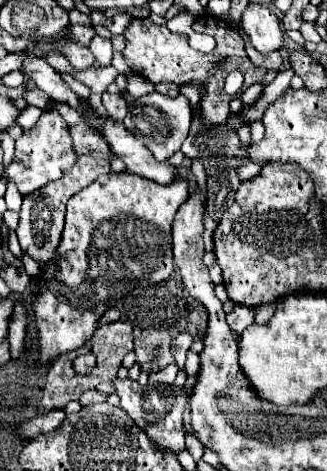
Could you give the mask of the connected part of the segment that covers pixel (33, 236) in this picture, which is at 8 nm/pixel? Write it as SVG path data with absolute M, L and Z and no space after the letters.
M79 157L75 161L75 165L63 173L61 179L47 183L45 187L33 191L31 195L23 197L23 205L21 205L21 219L19 219L19 227L17 227L17 237L19 243L23 247L25 253L29 253L39 265L45 263L57 263L57 243L61 241L61 231L63 231L63 219L65 219L65 205L69 201L71 195L75 195L77 191L81 191L83 187L87 187L89 183L93 183L99 175L111 173L111 159L109 157Z

